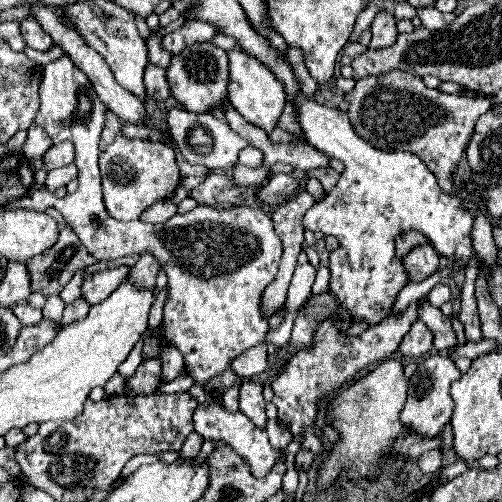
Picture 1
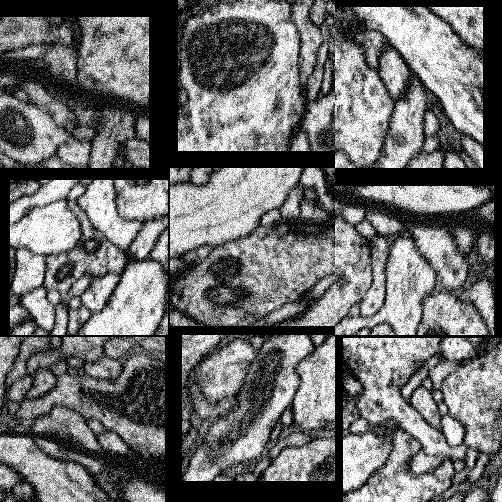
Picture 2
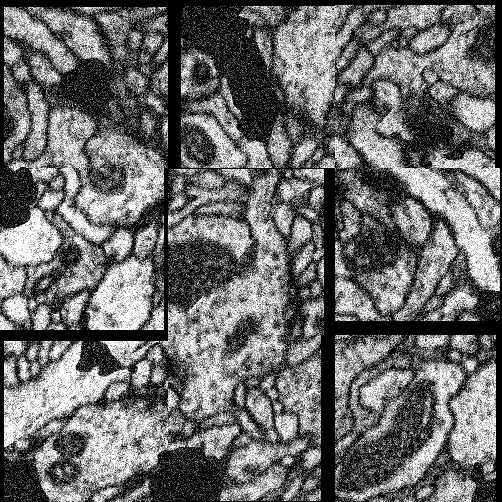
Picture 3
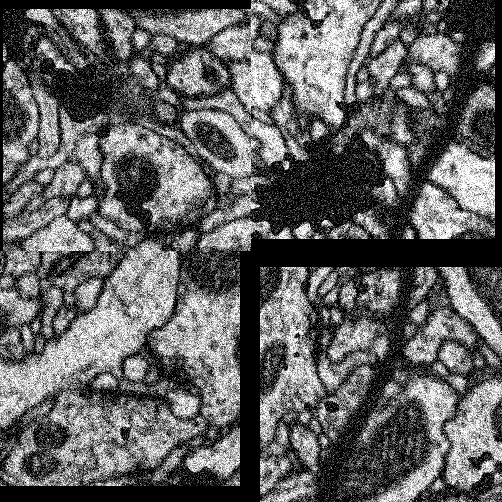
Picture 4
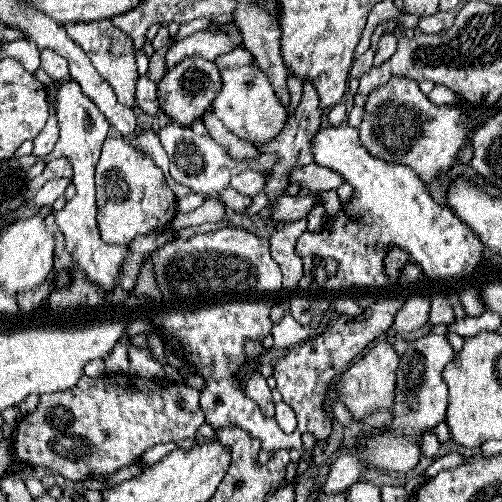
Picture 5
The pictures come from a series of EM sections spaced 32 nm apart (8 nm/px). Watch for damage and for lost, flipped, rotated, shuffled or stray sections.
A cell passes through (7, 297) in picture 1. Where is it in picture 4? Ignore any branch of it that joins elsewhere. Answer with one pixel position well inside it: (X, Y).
(21, 262)

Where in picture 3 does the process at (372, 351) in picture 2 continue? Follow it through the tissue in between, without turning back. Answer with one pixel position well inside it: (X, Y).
(226, 325)

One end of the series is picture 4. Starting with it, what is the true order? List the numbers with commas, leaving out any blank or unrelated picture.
4, 3, 2, 5, 1

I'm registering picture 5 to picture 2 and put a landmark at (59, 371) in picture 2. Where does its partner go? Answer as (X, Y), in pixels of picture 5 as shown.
(399, 36)

